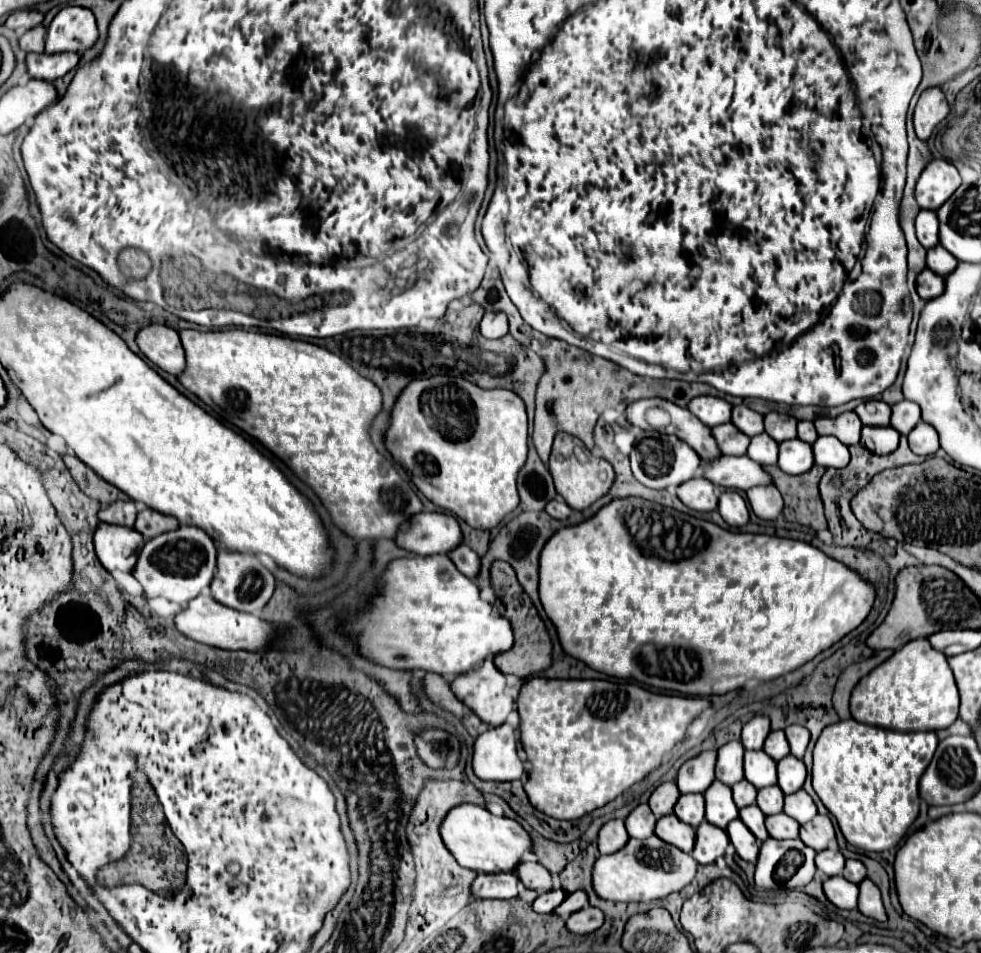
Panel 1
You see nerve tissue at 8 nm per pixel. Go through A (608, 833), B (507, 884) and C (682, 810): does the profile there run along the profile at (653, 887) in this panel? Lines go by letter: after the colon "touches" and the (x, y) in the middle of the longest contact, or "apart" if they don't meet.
A: touches (618, 850)
B: apart
C: apart

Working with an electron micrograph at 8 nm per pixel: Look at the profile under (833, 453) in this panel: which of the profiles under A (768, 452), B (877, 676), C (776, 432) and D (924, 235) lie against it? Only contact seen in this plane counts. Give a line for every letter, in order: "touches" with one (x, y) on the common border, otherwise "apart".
A: apart
B: apart
C: apart
D: apart

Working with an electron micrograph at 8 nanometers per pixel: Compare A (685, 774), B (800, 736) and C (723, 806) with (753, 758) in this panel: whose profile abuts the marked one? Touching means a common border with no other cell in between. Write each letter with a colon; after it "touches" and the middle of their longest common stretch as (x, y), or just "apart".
A: apart
B: apart
C: apart

